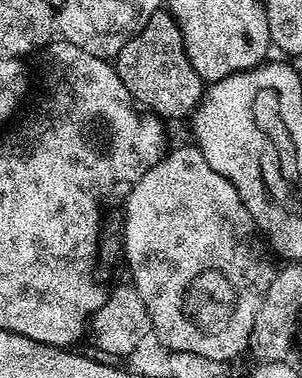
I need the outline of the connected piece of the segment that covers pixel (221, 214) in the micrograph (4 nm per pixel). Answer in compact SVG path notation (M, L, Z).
M198 146L190 147L175 149L172 147L163 159L157 162L157 166L149 169L137 183L130 185L128 192L131 193L127 196L127 217L123 220L121 252L124 257L127 255L127 264L131 267L130 283L137 290L137 294L141 294L141 302L145 302L145 310L151 319L154 335L159 335L160 342L167 347L167 350L201 354L202 357L228 362L234 356L248 351L257 310L261 310L265 290L269 290L269 282L273 282L277 268L276 265L271 265L271 260L267 257L268 249L261 239L261 233L255 227L249 210L245 210L245 206L241 202L241 194L237 194L233 182L229 182L229 178L217 174L217 170L213 170L213 166L209 166L209 162L205 162Z

